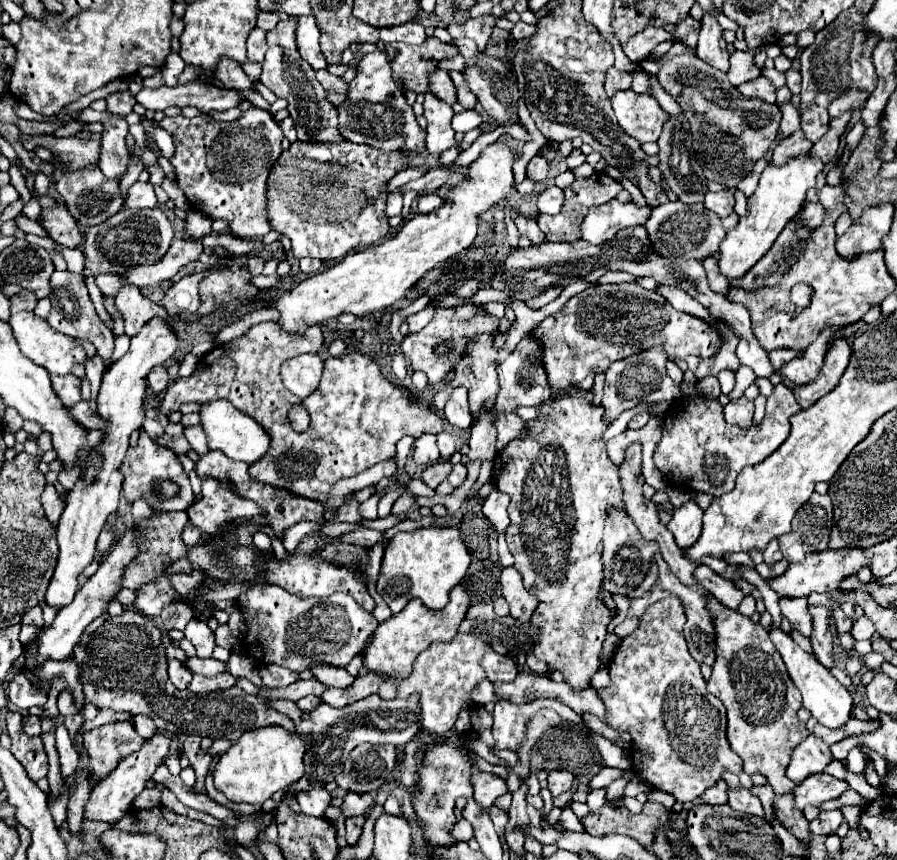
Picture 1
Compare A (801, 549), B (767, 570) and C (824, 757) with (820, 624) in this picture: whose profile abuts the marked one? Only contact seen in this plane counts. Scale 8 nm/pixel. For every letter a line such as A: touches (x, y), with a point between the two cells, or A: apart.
A: apart
B: apart
C: apart

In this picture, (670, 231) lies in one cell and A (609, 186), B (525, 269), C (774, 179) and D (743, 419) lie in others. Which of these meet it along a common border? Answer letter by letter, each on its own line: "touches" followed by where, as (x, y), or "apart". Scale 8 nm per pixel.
A: apart
B: touches (660, 255)
C: touches (726, 235)
D: apart

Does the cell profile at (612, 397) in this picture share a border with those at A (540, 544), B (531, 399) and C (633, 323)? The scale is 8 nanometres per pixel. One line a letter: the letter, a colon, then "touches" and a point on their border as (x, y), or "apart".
A: touches (604, 413)
B: apart
C: touches (637, 352)

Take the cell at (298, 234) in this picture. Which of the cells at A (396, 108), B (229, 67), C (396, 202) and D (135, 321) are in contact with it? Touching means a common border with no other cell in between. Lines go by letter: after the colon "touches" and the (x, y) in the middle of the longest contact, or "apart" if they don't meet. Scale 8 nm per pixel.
A: touches (376, 147)
B: apart
C: touches (385, 207)
D: apart

